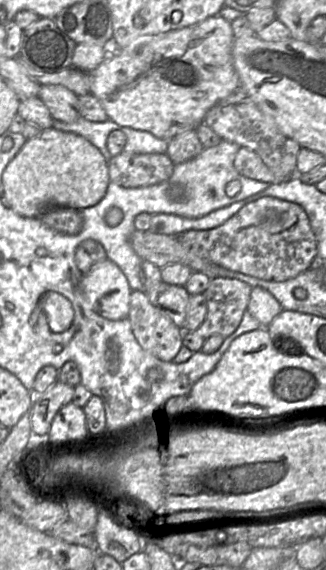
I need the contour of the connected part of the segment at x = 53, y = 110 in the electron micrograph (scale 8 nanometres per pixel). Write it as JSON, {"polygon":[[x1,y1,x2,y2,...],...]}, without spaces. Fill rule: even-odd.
{"polygon":[[42,85,38,98,46,105,54,120,72,123,80,118,78,96,64,86]]}

